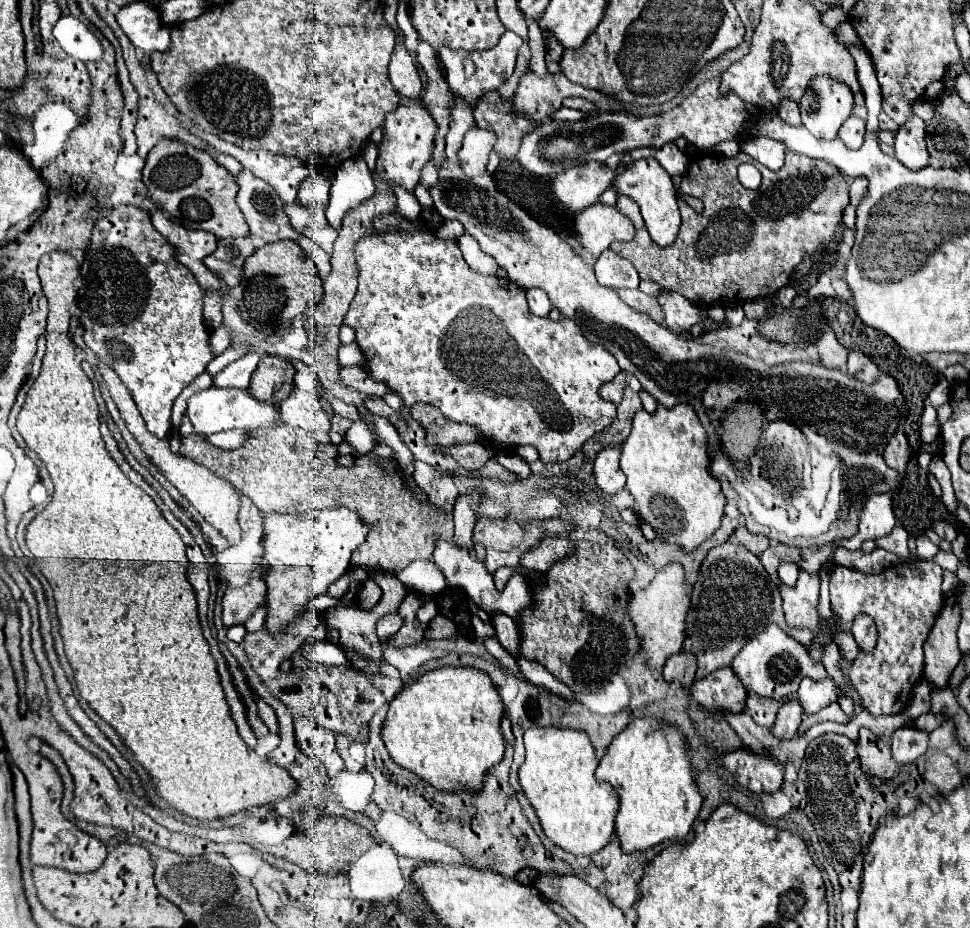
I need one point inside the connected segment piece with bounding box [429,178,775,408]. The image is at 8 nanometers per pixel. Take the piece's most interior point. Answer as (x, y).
(670, 367)

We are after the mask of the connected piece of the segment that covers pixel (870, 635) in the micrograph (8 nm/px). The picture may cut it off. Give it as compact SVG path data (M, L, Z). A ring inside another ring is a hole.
M855 616L853 624L851 624L851 632L855 636L855 642L859 644L859 648L863 652L873 652L875 650L875 642L877 642L877 628L875 622L871 620L871 616Z

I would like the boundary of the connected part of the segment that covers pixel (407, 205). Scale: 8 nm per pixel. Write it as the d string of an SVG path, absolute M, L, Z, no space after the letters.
M396 186L394 188L394 194L397 198L397 212L411 221L417 220L421 214L421 207L414 193L407 192L407 190Z

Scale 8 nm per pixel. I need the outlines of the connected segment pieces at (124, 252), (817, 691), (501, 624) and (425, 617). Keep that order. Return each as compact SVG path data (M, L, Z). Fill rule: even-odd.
M119 206L95 222L91 244L81 264L79 308L87 348L101 364L113 368L127 386L147 430L157 438L165 438L171 430L171 406L175 398L205 372L213 354L209 350L209 330L205 330L203 324L203 290L191 270L173 258L171 244L151 226L145 210Z
M803 678L797 694L799 694L803 714L807 714L807 716L823 710L825 706L837 702L837 698L839 698L839 690L831 682L831 678L823 680L823 682L813 682L811 678Z
M497 614L497 616L491 616L491 624L495 628L495 636L501 642L501 646L513 658L517 658L519 656L519 640L521 640L521 636L519 636L519 630L517 630L515 622L509 616L505 616L505 614L503 616Z
M427 600L427 602L421 604L421 608L417 612L417 618L419 618L421 624L429 624L433 618L437 618L437 614L439 614L437 604L433 604L433 600Z

